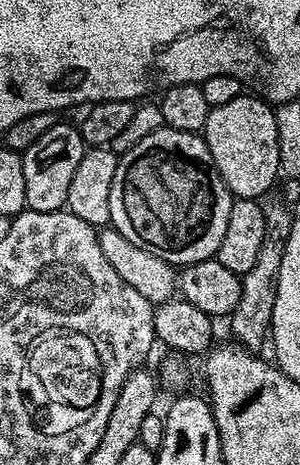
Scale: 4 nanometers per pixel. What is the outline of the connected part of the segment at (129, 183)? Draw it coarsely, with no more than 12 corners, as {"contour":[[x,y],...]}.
{"contour":[[204,136],[118,156],[111,225],[174,267],[216,258],[234,200]]}

